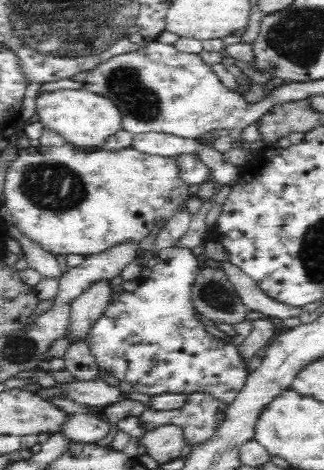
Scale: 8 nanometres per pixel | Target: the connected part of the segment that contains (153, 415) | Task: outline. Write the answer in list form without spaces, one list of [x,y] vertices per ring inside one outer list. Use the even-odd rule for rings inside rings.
[[[197,392],[192,393],[187,405],[181,409],[153,409],[145,407],[138,416],[139,429],[151,431],[164,425],[174,425],[181,428],[183,447],[193,448],[204,444],[215,436],[219,429],[217,406],[219,400],[213,396]]]

